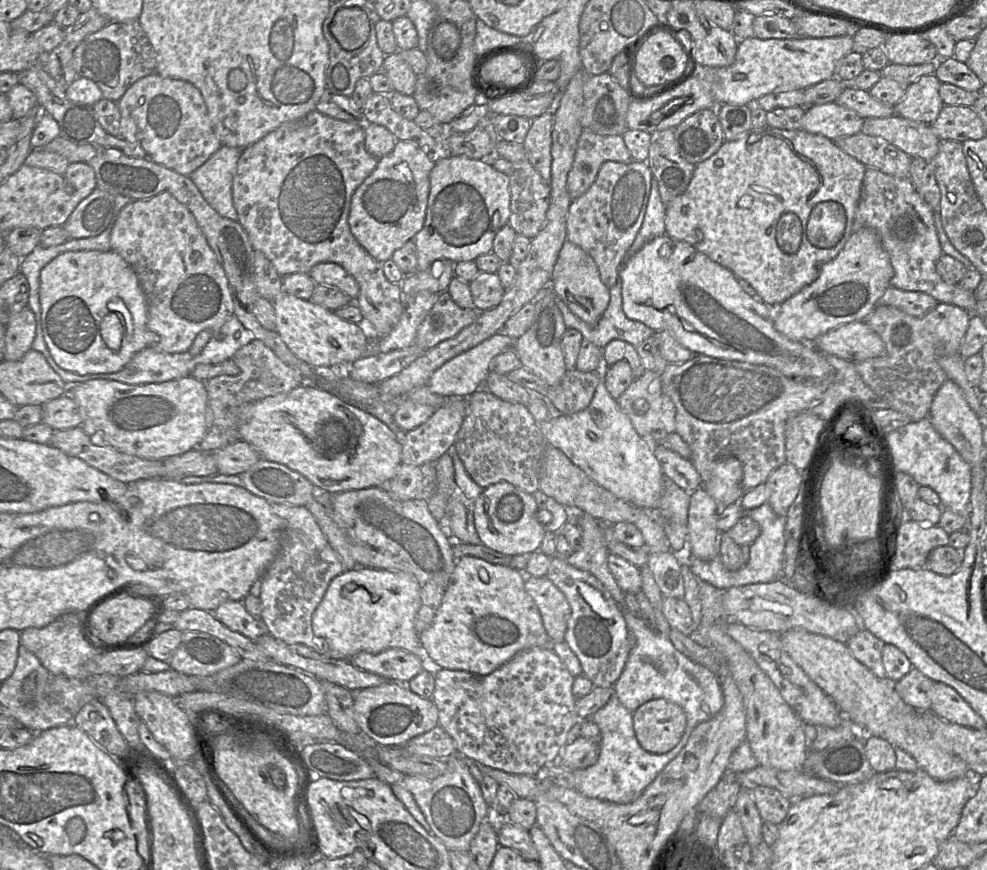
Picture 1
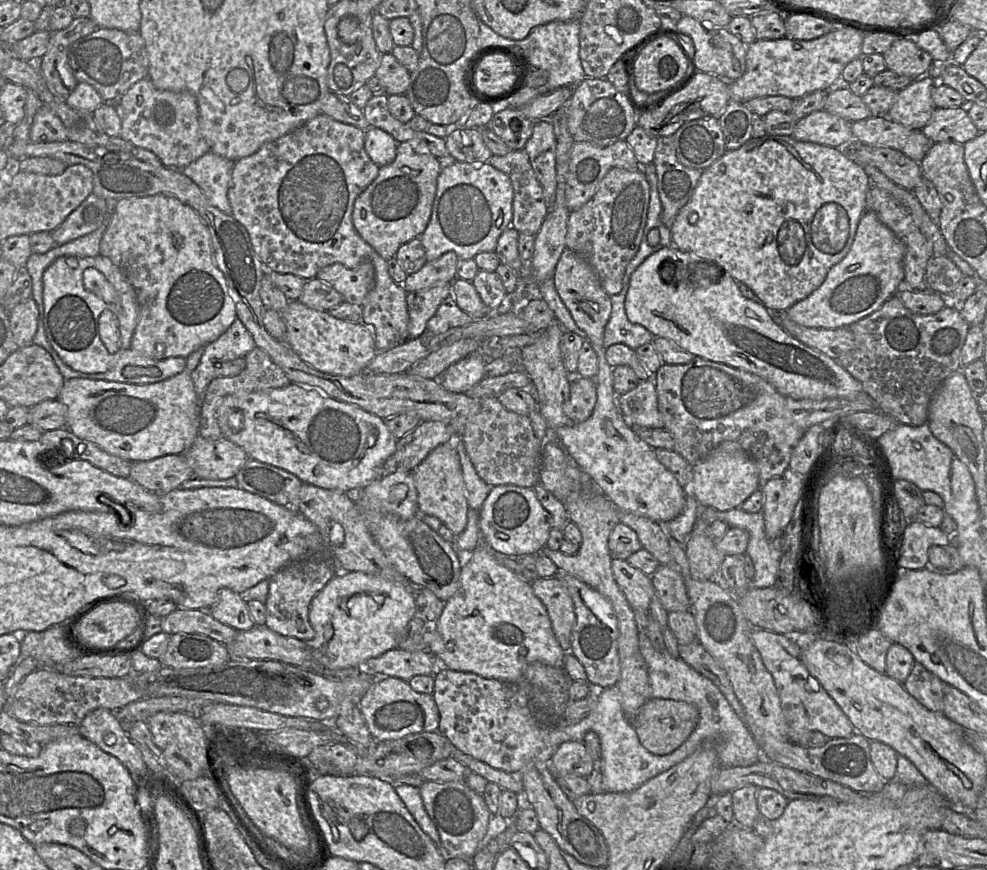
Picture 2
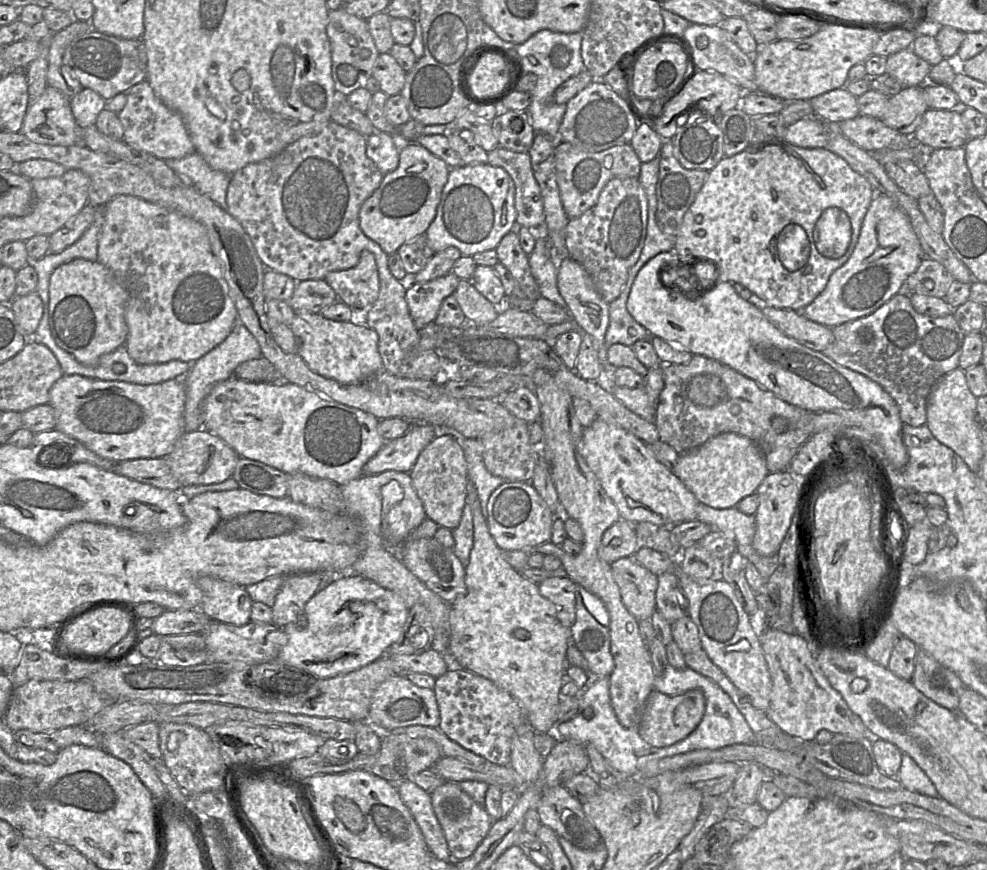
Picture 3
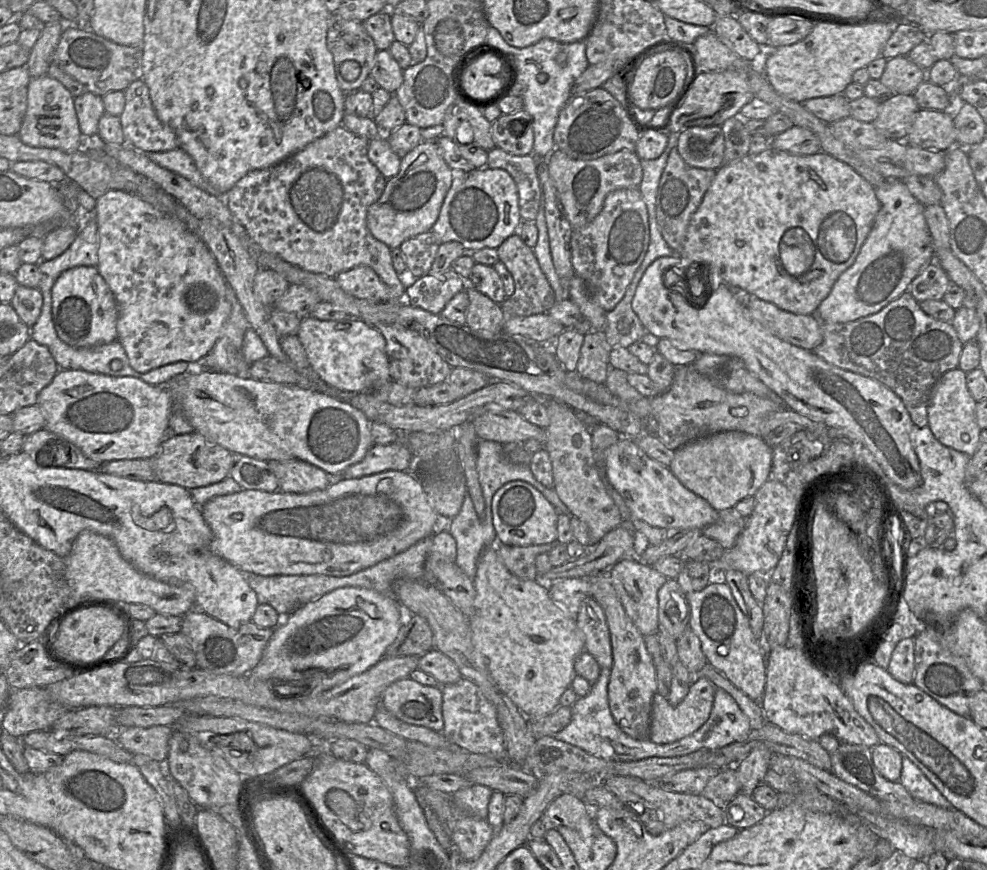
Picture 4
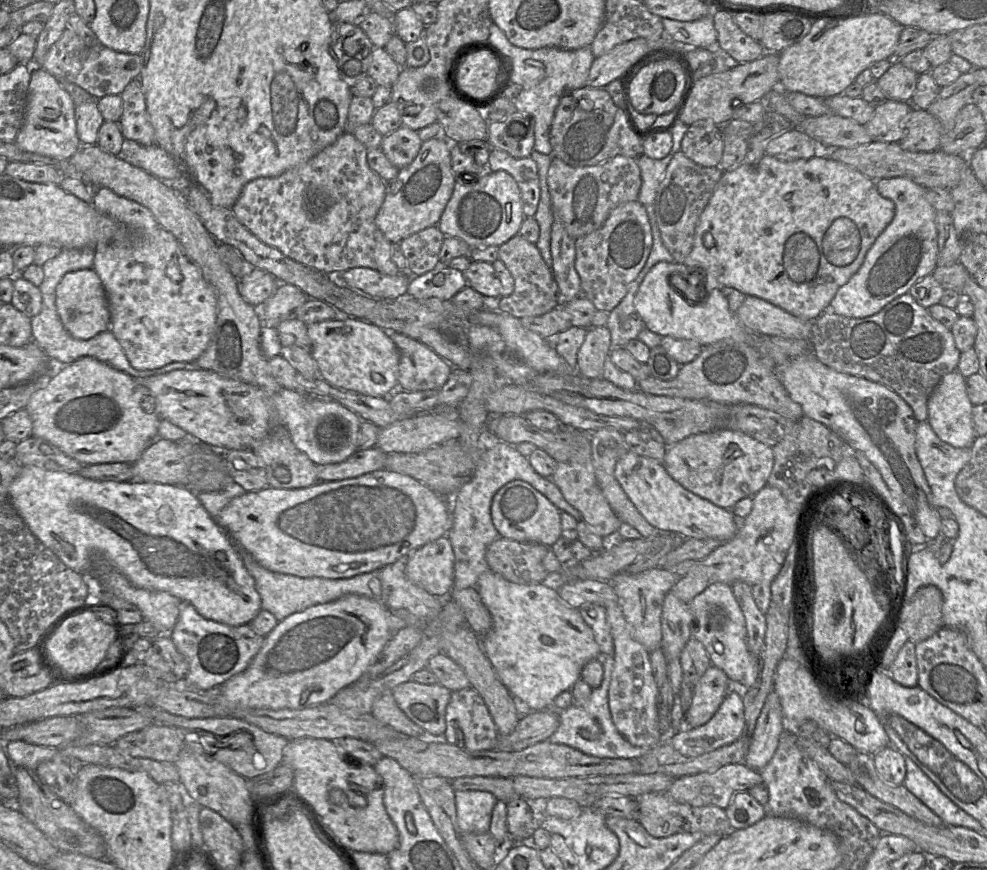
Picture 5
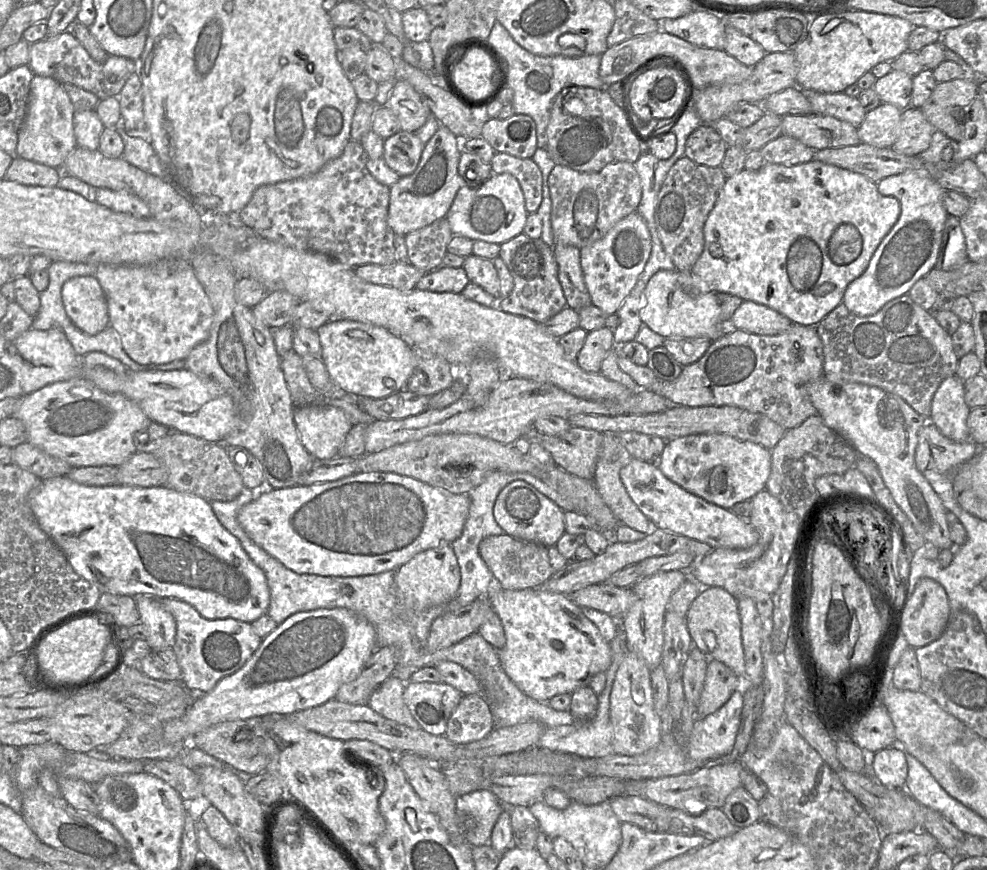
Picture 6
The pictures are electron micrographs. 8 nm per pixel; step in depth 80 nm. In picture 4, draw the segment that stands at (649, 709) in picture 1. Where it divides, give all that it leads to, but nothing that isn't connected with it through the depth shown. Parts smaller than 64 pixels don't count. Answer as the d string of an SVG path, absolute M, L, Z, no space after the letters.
M697 678L690 685L685 698L676 706L671 705L665 697L657 692L652 702L649 740L657 744L667 744L684 738L698 730L710 716L716 688L708 678Z

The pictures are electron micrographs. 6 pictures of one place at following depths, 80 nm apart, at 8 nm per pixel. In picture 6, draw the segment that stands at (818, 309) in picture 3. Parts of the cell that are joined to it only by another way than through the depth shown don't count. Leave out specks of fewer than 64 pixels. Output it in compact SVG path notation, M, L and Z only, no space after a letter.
M925 169L907 170L900 174L885 177L877 183L877 187L883 196L893 196L900 202L901 212L895 225L877 247L866 270L861 276L853 280L845 290L842 303L858 316L871 316L877 313L887 302L908 294L911 287L935 267L945 223L949 215L943 205L945 189Z

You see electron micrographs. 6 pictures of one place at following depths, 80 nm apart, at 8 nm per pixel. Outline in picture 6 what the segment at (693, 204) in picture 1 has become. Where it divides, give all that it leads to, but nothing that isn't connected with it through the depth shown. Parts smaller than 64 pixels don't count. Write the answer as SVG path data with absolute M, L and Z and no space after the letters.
M811 160L792 166L764 164L758 170L744 169L726 179L704 224L703 252L690 272L699 276L709 286L710 292L729 293L743 300L754 301L786 316L792 323L816 326L829 312L842 304L847 286L866 270L877 247L897 222L900 212L900 202L893 196L880 194L875 182L860 173L832 164Z

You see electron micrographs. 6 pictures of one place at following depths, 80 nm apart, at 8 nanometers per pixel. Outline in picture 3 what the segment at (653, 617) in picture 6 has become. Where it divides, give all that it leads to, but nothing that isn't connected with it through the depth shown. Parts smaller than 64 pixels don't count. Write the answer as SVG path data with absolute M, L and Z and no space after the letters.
M633 557L612 562L610 569L627 610L637 621L651 619L656 610L658 577Z

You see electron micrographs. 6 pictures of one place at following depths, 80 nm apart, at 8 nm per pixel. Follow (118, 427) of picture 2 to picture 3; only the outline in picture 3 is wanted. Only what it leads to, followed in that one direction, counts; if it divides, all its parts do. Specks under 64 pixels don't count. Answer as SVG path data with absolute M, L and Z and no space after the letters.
M64 374L53 384L49 396L56 419L54 429L116 463L165 457L185 432L186 385L183 378L141 385Z

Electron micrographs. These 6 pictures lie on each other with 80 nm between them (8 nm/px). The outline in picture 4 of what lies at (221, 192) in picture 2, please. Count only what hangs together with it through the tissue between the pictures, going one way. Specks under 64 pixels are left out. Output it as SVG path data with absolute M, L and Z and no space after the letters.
M181 148L163 152L149 152L148 157L159 166L183 176L195 186L213 196L219 192L198 170L192 157Z

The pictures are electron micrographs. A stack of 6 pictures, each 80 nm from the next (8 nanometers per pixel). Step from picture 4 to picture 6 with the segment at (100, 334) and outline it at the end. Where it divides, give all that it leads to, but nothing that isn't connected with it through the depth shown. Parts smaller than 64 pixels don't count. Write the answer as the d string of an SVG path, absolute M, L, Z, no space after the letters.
M76 276L62 286L65 311L76 327L95 335L109 326L105 293L95 276Z

